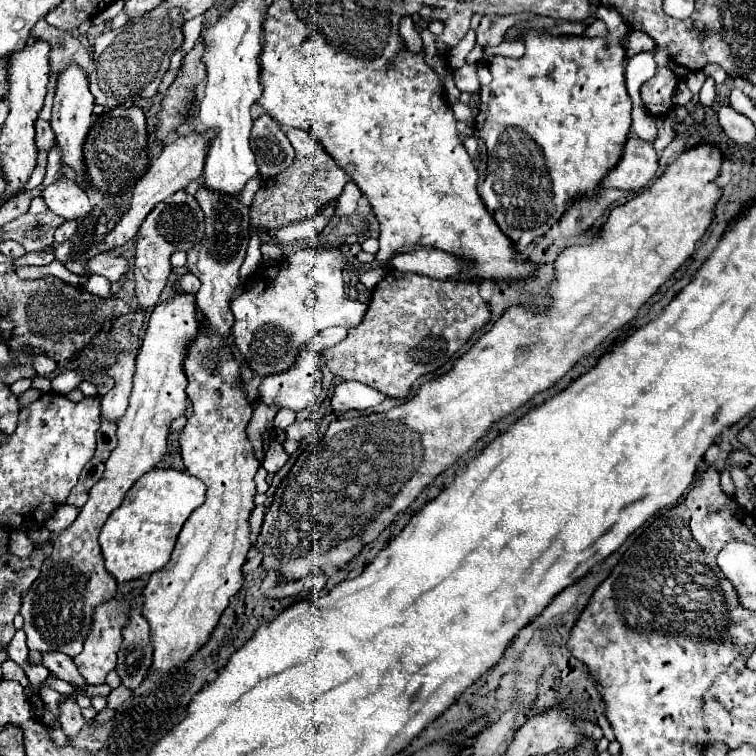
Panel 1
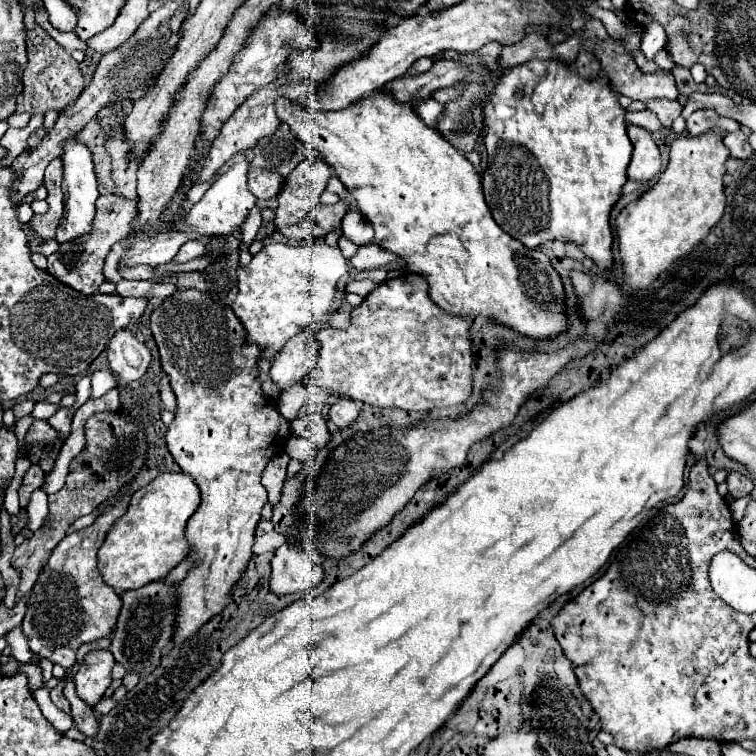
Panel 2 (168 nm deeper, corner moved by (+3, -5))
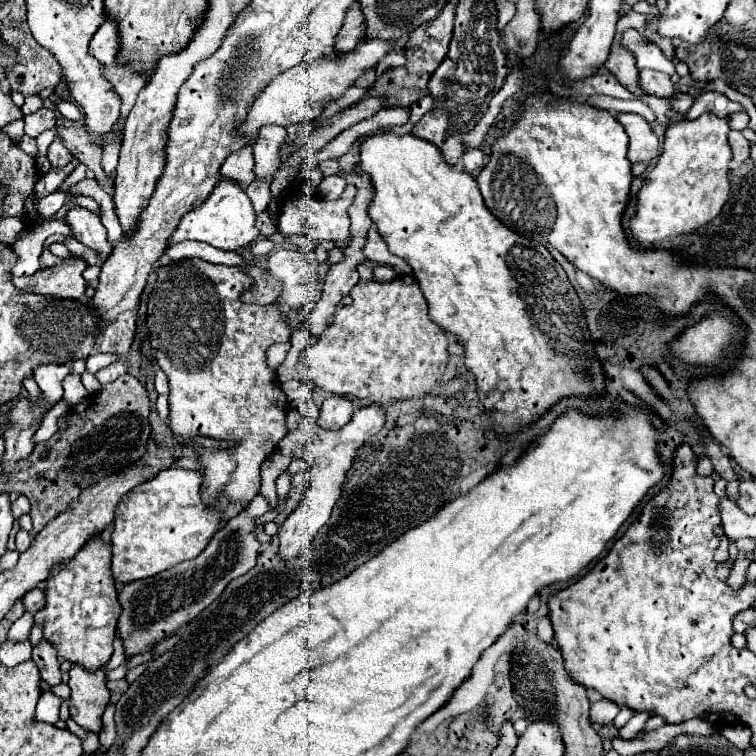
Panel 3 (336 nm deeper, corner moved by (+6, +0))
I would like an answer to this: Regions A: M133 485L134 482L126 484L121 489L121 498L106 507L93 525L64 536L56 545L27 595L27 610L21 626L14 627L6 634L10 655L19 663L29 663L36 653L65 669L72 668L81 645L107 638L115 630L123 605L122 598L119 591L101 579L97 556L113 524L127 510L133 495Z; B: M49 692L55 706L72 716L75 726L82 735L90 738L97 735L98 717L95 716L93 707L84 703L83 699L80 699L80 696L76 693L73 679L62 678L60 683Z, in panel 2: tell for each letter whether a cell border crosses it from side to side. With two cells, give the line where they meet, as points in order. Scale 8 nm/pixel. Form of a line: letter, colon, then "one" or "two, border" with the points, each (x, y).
A: two, border (21, 626), (24, 637), (28, 641), (28, 646), (34, 652)
B: two, border (61, 679), (62, 692), (69, 703), (69, 713)

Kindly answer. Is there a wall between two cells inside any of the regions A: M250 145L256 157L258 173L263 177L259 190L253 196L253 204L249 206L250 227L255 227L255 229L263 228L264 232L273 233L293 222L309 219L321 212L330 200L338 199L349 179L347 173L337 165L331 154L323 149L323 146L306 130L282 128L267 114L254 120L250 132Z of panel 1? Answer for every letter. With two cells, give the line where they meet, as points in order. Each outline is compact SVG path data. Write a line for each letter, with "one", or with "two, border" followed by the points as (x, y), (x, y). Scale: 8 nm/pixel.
A: two, border (284, 128), (284, 136), (294, 150), (294, 159), (280, 172), (263, 179)

